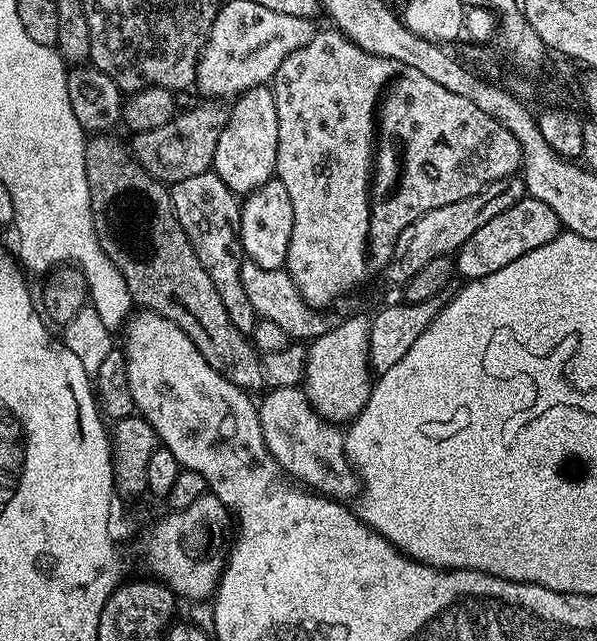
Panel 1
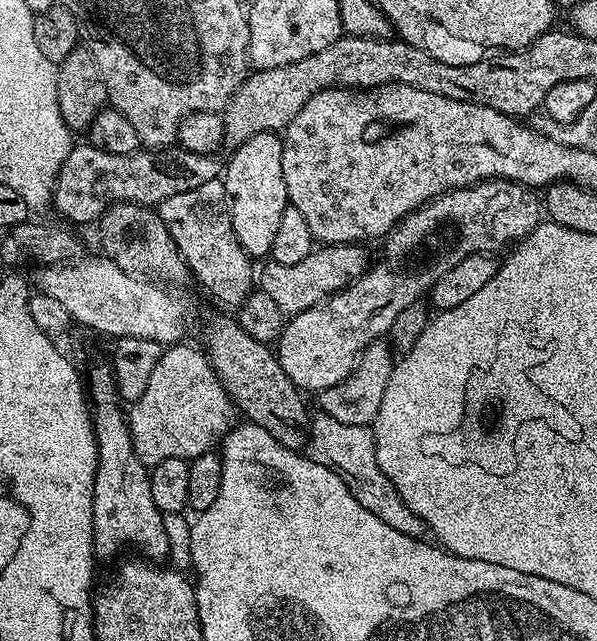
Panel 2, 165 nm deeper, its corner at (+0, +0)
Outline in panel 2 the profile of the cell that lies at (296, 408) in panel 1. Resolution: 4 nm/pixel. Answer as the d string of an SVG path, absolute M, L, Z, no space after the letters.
M323 414L313 415L308 430L306 454L314 462L337 472L346 482L350 494L354 494L354 498L358 498L358 502L362 502L362 506L366 506L370 514L382 518L386 526L394 526L398 534L417 538L425 535L422 518L418 518L418 514L414 514L410 506L402 502L402 494L398 494L394 482L390 482L390 478L382 474L382 466L378 466L376 440L372 436L371 427L346 426L346 422L338 422L338 418Z

